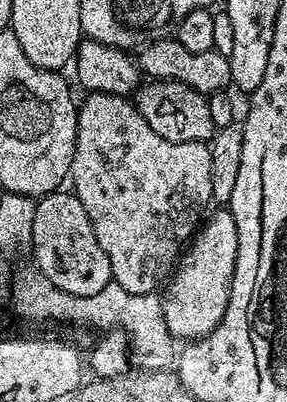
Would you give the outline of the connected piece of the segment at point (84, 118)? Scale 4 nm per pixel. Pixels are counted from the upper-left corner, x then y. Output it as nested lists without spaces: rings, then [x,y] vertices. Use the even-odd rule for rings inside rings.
[[[93,92],[87,93],[85,97],[86,99],[81,99],[78,107],[78,127],[76,128],[74,155],[70,165],[69,185],[74,185],[71,186],[72,193],[80,200],[80,204],[84,204],[84,212],[88,212],[88,220],[92,220],[92,232],[96,232],[96,240],[100,240],[100,248],[104,248],[104,252],[108,255],[108,260],[112,264],[112,281],[120,284],[121,288],[130,293],[155,292],[174,273],[179,258],[182,257],[207,213],[206,205],[211,205],[212,156],[210,147],[205,142],[173,142],[156,136],[156,132],[148,128],[148,120],[140,116],[137,105],[129,97],[121,94],[95,94]]]

